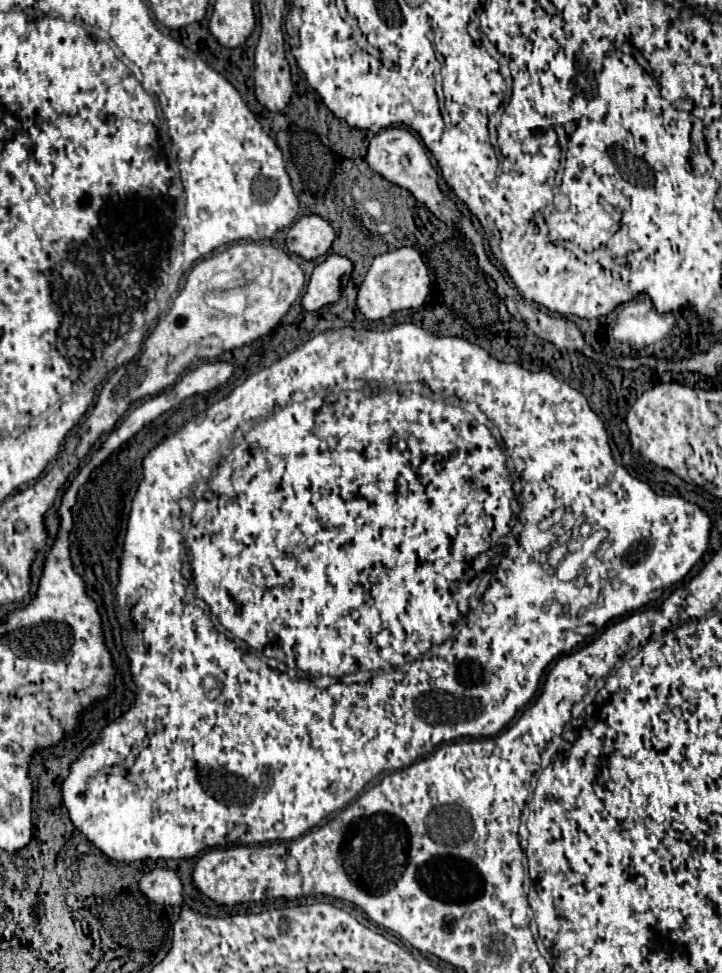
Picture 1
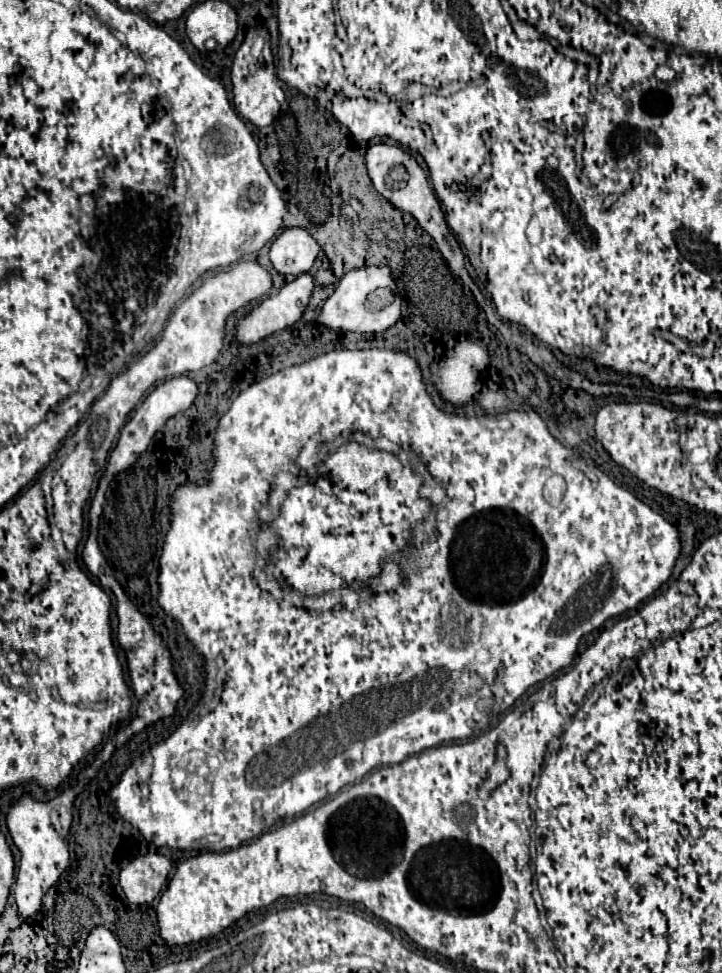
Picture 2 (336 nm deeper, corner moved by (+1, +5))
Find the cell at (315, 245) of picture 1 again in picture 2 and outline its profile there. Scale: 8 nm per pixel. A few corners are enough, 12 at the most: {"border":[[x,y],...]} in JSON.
{"border":[[299,227],[285,229],[269,259],[281,275],[307,273],[317,241]]}

